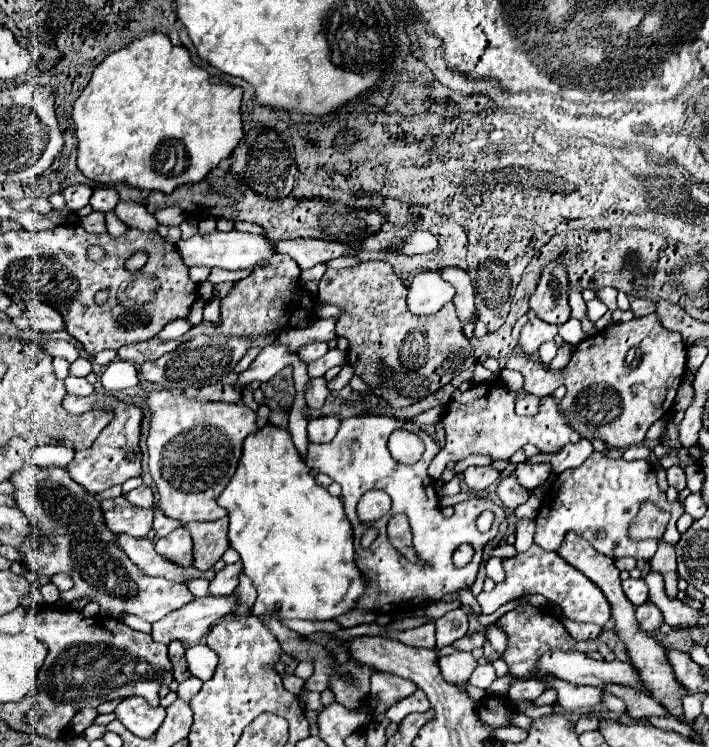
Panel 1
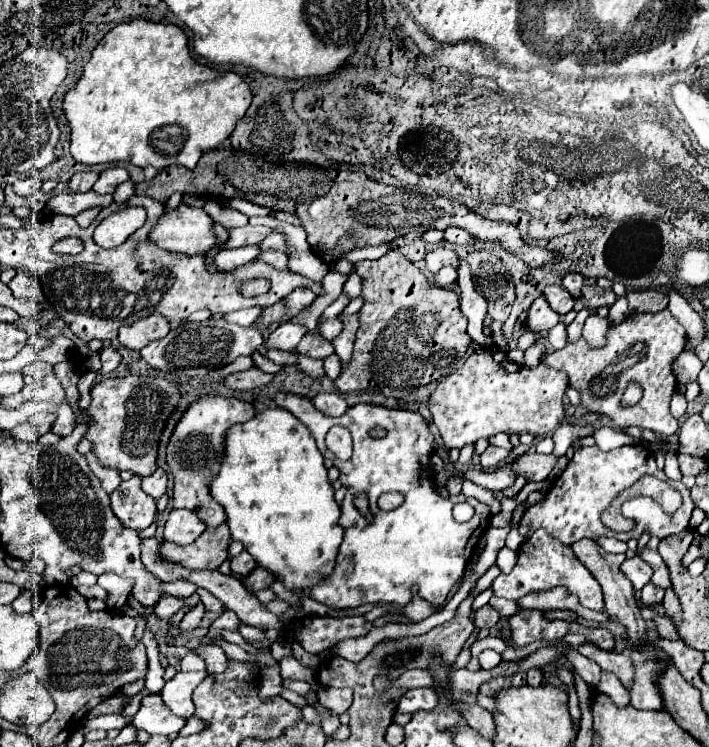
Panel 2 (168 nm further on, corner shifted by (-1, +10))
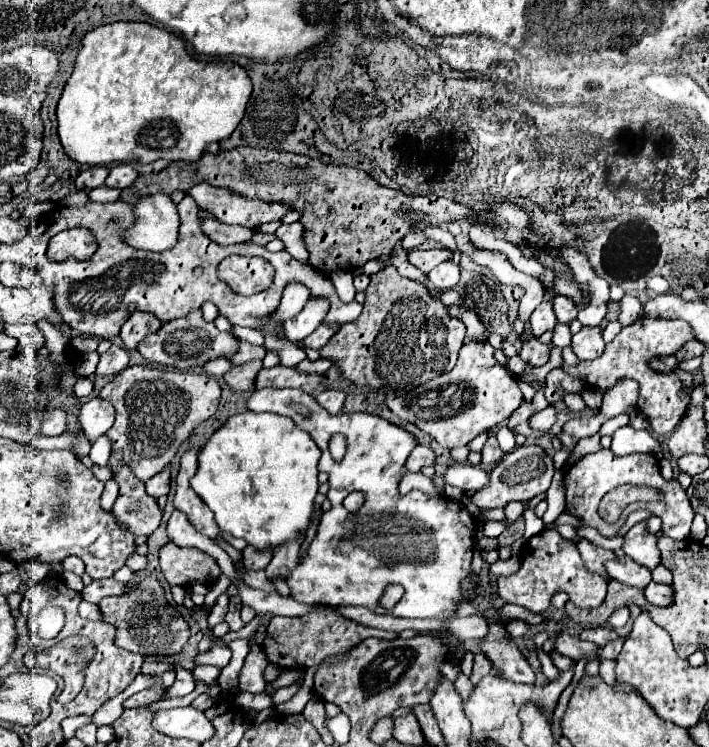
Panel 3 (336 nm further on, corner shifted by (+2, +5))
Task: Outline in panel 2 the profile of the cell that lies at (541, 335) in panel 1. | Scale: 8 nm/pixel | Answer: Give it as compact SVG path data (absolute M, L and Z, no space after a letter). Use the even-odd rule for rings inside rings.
M539 296L539 298L531 304L531 308L529 308L527 314L529 314L529 316L527 316L527 326L529 326L529 330L533 330L535 334L539 334L539 332L543 332L543 330L551 330L551 328L561 320L561 316L551 310L549 302L547 302L543 296Z

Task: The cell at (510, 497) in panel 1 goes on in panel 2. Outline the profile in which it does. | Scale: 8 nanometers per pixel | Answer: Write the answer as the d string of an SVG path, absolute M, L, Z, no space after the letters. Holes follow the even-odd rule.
M505 466L505 468L499 468L495 472L487 472L487 470L475 470L475 468L469 468L463 472L463 478L465 480L471 480L487 490L503 490L507 486L511 486L515 482L515 476L513 476L513 470L511 466Z

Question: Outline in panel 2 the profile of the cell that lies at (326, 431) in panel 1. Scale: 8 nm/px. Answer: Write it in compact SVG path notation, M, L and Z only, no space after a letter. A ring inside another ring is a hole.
M319 392L313 398L313 402L327 416L341 416L349 408L347 402L337 392Z

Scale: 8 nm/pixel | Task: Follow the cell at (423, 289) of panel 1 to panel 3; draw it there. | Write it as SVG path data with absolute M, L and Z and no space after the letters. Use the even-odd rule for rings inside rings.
M452 261L440 263L438 267L434 267L434 271L428 273L430 285L432 285L436 291L446 291L446 289L456 287L458 277L460 277L460 267L454 265Z

